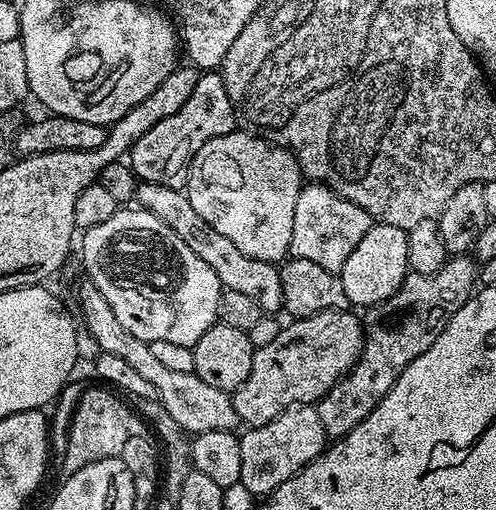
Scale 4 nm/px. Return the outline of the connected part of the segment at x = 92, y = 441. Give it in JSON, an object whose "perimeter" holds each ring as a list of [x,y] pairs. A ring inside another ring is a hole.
{"perimeter":[[[98,386],[89,388],[75,403],[75,412],[67,427],[67,444],[63,447],[63,464],[59,467],[63,479],[73,477],[77,469],[85,469],[93,461],[122,456],[125,441],[140,430],[138,417],[127,408],[128,400],[106,386]]]}

